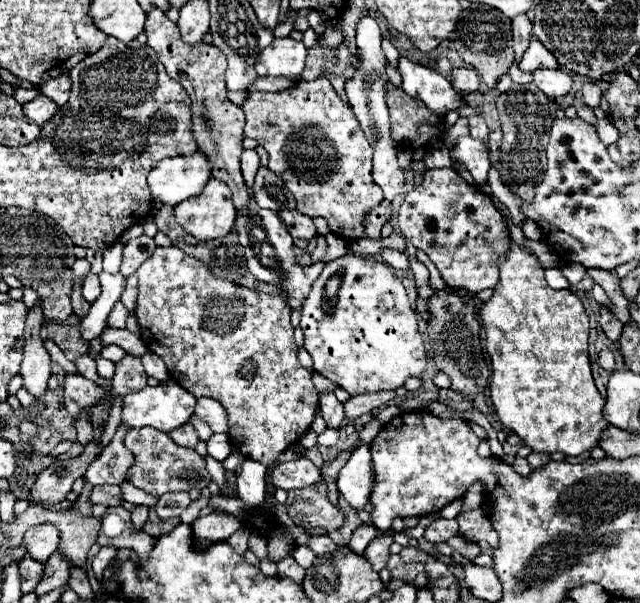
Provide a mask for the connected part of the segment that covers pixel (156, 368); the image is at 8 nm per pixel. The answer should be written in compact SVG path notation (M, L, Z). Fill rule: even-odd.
M147 352L147 354L141 358L141 362L143 362L143 368L145 368L147 376L159 380L161 384L165 384L165 382L169 380L169 372L167 372L167 368L165 368L165 362L163 362L159 356L155 356L153 352Z

